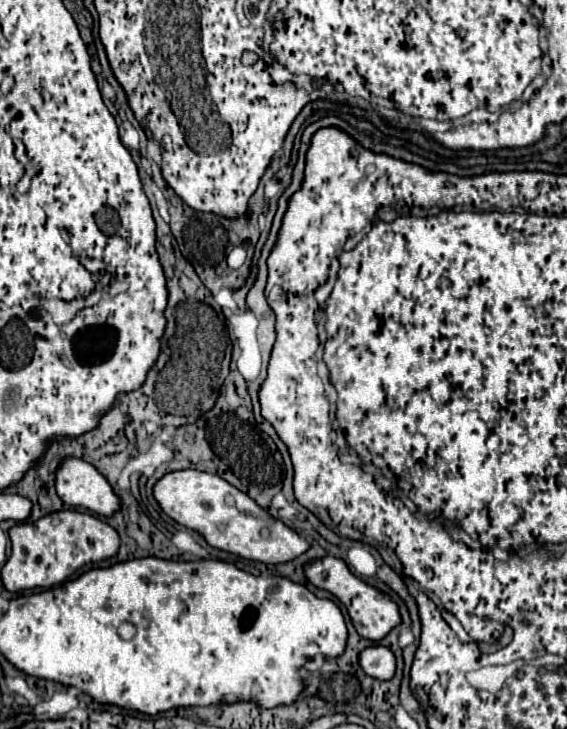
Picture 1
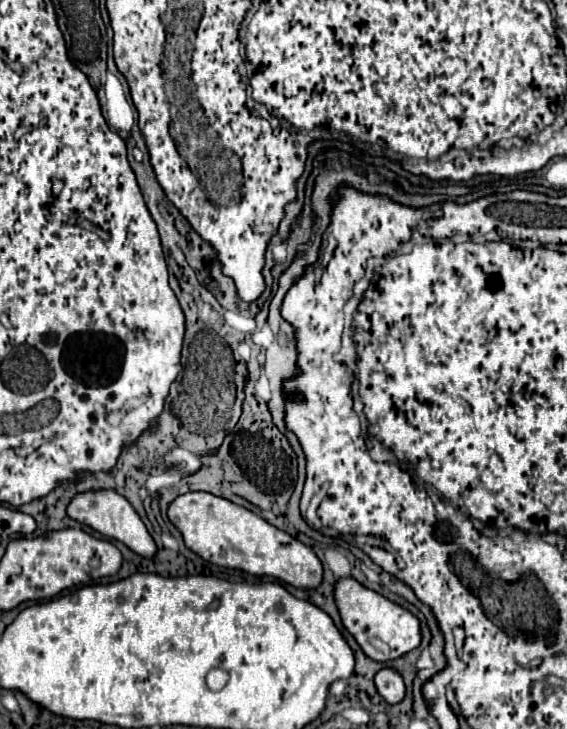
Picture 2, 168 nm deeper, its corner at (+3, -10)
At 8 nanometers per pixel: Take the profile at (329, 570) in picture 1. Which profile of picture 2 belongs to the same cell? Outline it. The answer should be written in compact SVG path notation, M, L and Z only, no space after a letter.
M347 576L347 578L337 580L333 596L335 596L337 608L341 612L343 626L357 640L357 644L369 658L373 658L377 662L395 660L395 658L403 656L405 652L419 646L419 642L421 642L419 620L409 610L405 610L405 608L397 606L395 602L387 600L385 596L365 588L355 578Z

